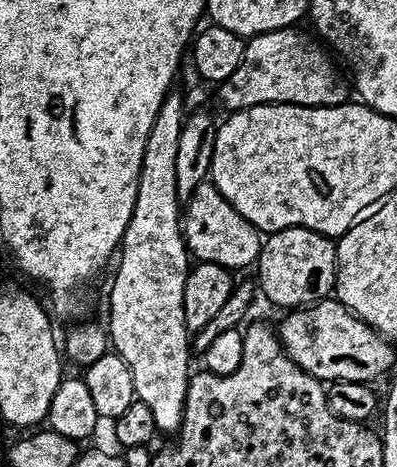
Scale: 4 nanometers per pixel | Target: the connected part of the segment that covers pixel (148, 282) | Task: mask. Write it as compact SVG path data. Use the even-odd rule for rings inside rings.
M172 92L167 95L167 99L161 104L161 108L157 112L157 120L153 120L153 128L149 128L149 140L145 140L145 152L141 160L141 172L137 180L137 200L133 204L133 216L129 220L129 224L123 233L123 241L121 249L117 254L117 262L119 258L119 267L115 270L115 279L111 282L111 319L105 322L106 329L109 331L109 342L113 347L114 353L120 354L125 360L125 364L129 368L129 372L133 376L133 388L135 389L135 397L140 402L149 404L150 410L153 412L153 420L155 421L156 431L171 430L178 431L181 420L183 419L183 405L185 404L185 392L187 391L187 380L189 377L189 369L187 370L187 354L189 355L189 331L185 324L185 308L183 301L185 300L185 280L189 269L189 251L187 243L183 241L183 232L181 229L181 199L177 192L177 144L181 141L181 128L185 117L185 109L183 110L183 98L178 92Z

